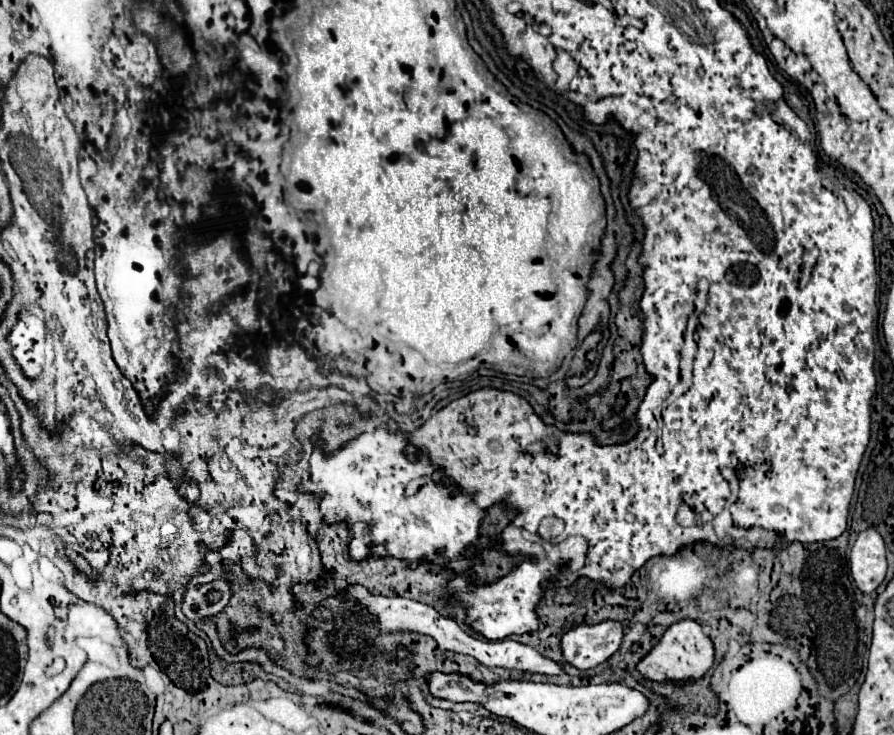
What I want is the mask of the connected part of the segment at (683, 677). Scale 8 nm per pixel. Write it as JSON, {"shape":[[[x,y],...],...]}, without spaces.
{"shape":[[[685,619],[675,625],[671,625],[663,637],[651,647],[649,653],[637,663],[637,671],[655,683],[667,683],[673,681],[675,685],[685,685],[687,681],[697,681],[703,679],[705,673],[711,669],[715,661],[715,647],[709,635],[705,635],[703,627],[697,621]]]}

